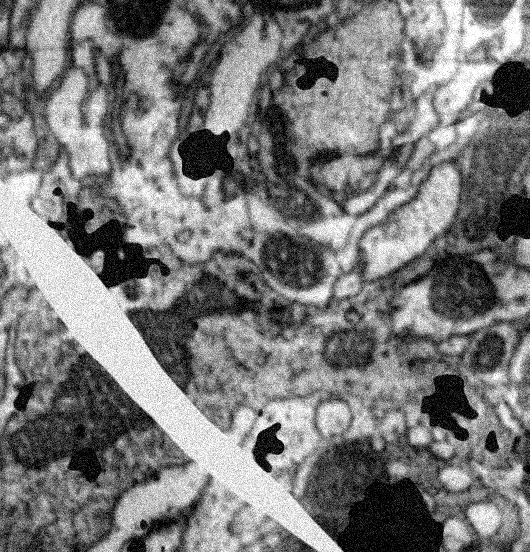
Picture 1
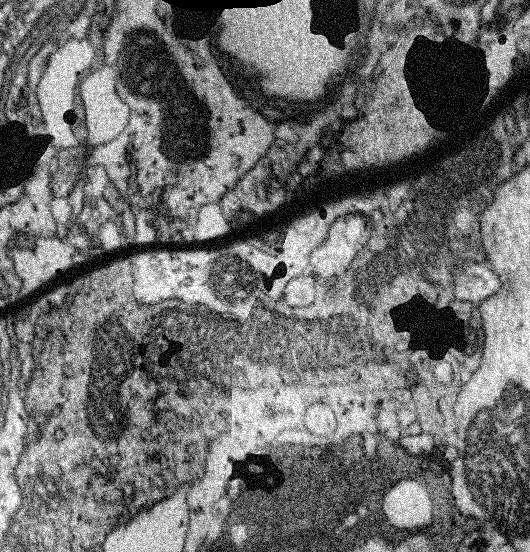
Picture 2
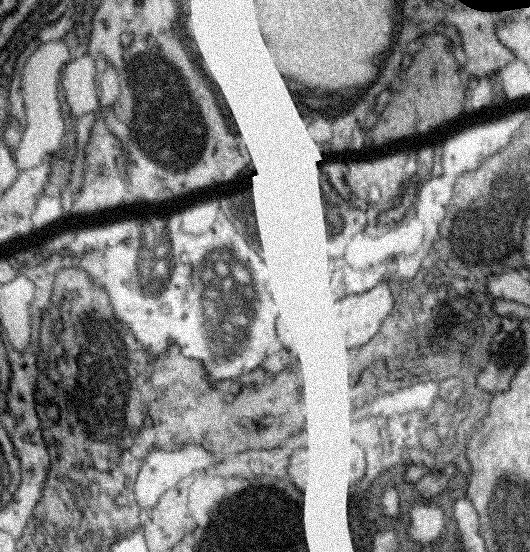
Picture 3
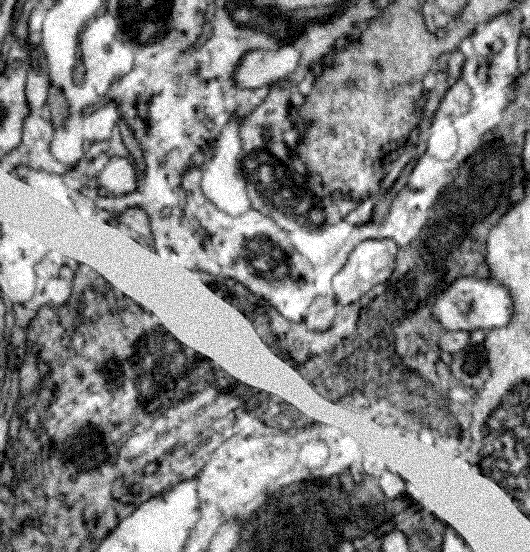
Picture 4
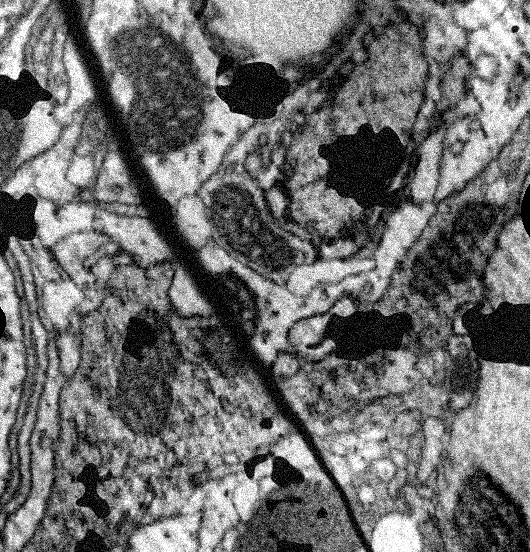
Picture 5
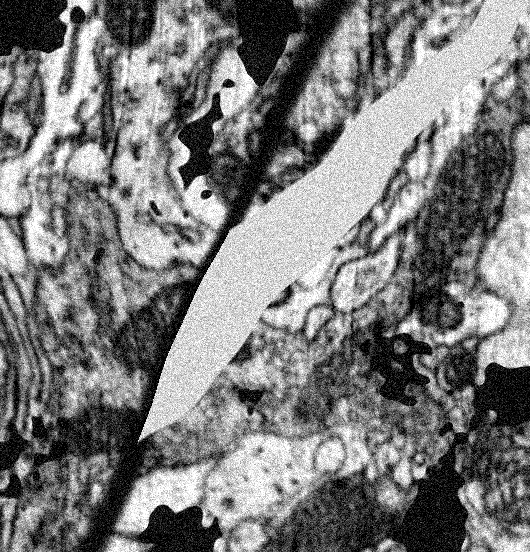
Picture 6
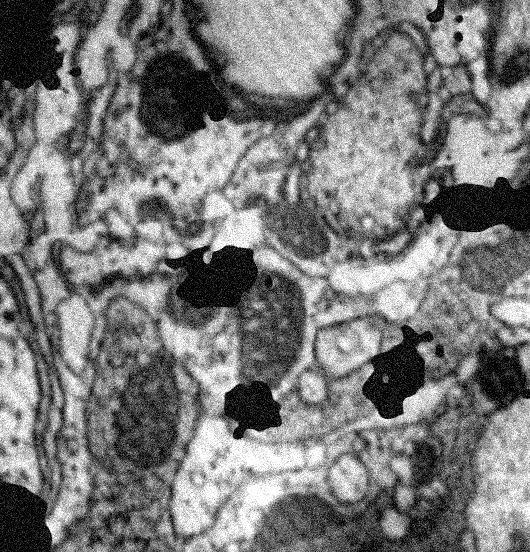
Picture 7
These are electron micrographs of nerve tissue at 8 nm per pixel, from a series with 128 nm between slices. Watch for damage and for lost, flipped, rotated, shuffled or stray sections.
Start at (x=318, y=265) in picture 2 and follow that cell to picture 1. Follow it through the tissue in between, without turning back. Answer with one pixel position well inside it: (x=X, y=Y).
(x=414, y=226)

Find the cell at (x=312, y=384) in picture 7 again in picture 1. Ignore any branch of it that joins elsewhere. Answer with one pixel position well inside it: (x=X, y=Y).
(x=350, y=285)

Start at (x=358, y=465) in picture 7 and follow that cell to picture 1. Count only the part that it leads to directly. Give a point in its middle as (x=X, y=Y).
(x=333, y=417)

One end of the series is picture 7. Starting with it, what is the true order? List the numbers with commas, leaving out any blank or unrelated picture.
7, 3, 5, 2, 4, 6, 1

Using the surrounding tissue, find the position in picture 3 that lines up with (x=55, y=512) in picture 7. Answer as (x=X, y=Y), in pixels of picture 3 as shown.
(x=28, y=504)

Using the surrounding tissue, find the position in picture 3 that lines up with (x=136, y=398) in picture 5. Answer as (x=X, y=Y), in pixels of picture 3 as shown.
(x=90, y=392)

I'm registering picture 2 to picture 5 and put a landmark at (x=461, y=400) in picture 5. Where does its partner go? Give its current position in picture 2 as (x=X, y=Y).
(x=471, y=364)

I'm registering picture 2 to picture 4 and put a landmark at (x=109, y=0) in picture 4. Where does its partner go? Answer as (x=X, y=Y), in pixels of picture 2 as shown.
(x=102, y=47)

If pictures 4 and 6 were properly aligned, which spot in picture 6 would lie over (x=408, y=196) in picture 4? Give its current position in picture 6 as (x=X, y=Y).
(x=397, y=220)

